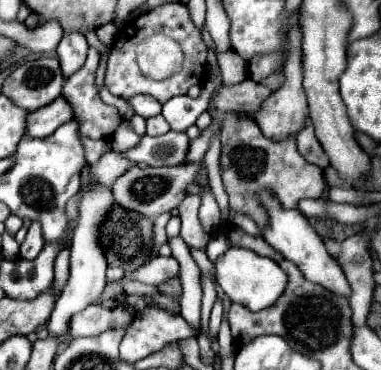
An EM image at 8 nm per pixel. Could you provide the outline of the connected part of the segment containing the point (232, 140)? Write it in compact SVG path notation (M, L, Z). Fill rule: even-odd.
M231 113L225 117L219 141L221 141L221 157L219 157L221 177L223 177L223 187L229 195L231 209L251 217L259 229L267 227L269 221L269 215L259 199L261 191L269 191L271 195L275 195L283 209L297 209L297 203L301 199L321 197L325 189L323 171L315 165L309 165L299 155L295 139L287 139L285 143L275 143L263 137L259 127L255 127L251 119L243 119Z

